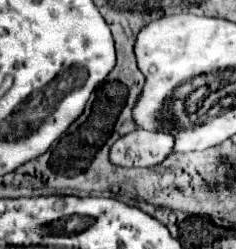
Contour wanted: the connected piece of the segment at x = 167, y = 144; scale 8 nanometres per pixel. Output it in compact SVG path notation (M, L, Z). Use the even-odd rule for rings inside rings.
M134 130L122 136L110 150L116 166L156 166L172 154L174 136L168 130Z

